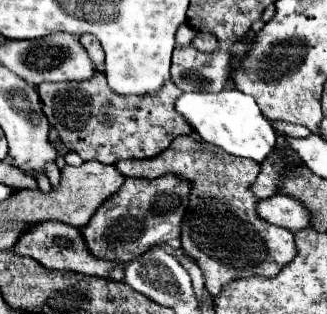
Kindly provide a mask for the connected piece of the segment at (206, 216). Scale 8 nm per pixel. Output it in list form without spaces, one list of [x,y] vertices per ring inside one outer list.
[[[186,135],[186,137],[174,139],[174,143],[156,157],[150,157],[144,161],[142,159],[118,161],[116,169],[126,177],[146,177],[146,179],[156,179],[164,173],[174,173],[174,175],[186,177],[192,183],[192,197],[190,197],[190,205],[188,205],[188,211],[186,211],[186,217],[182,223],[180,239],[182,239],[184,251],[202,269],[202,273],[206,277],[206,289],[212,297],[218,297],[222,287],[234,279],[256,277],[256,275],[274,277],[282,265],[286,265],[294,259],[294,253],[296,253],[294,233],[262,221],[254,209],[258,203],[258,197],[254,199],[250,185],[254,183],[254,179],[260,173],[260,165],[256,161],[244,159],[244,157],[234,157],[234,155],[230,155],[218,147],[212,147],[204,141],[196,141],[194,135]]]

